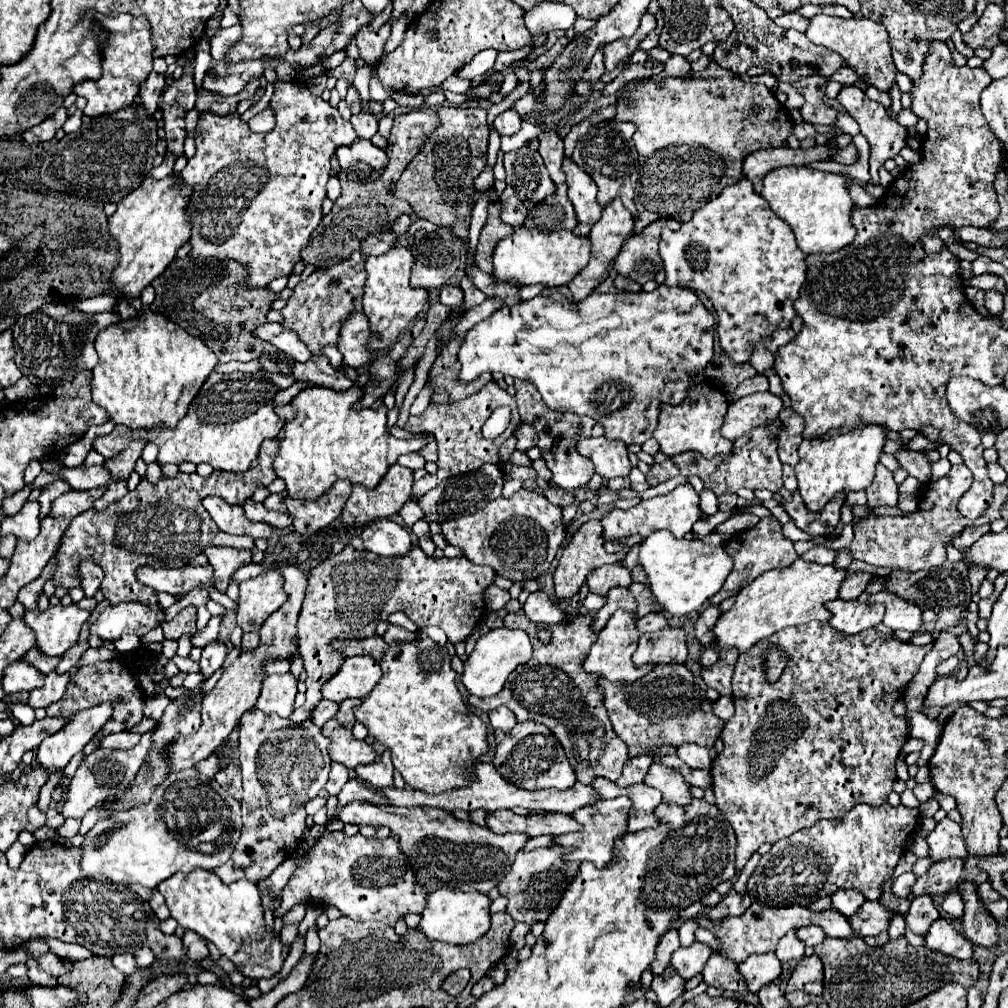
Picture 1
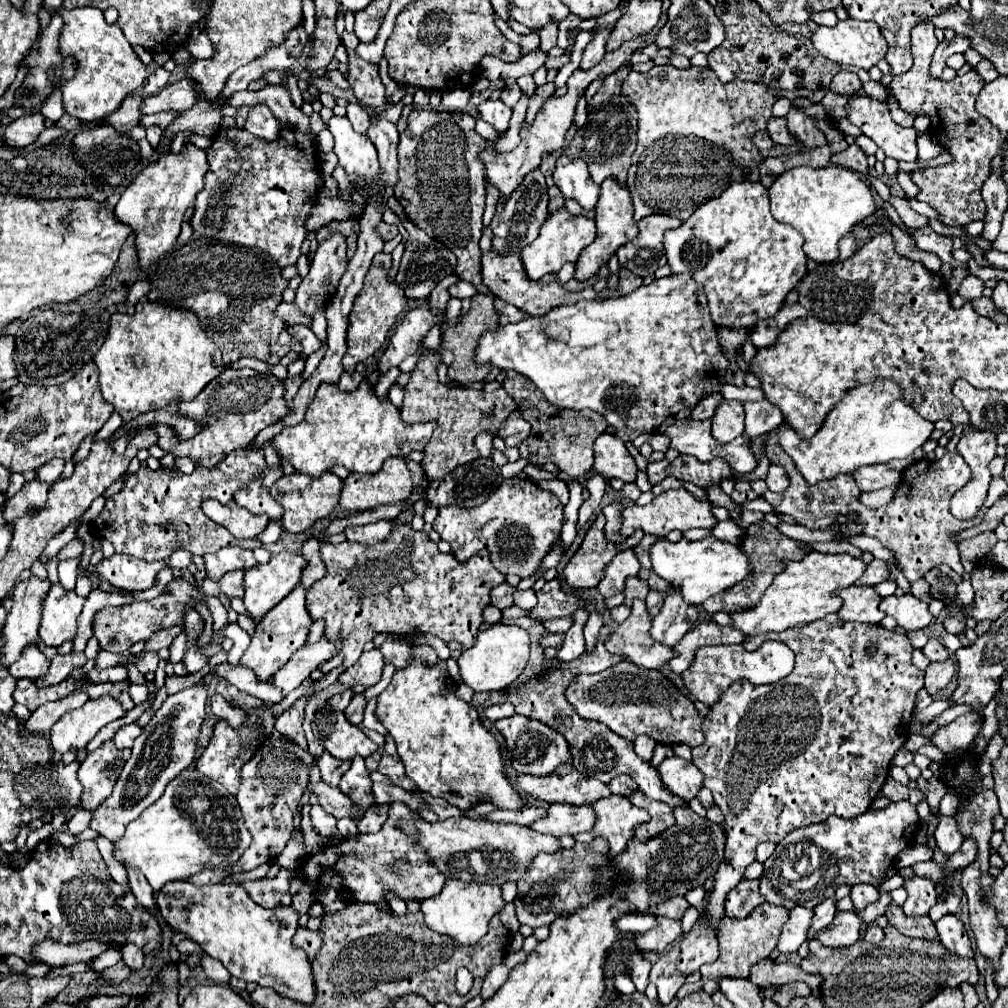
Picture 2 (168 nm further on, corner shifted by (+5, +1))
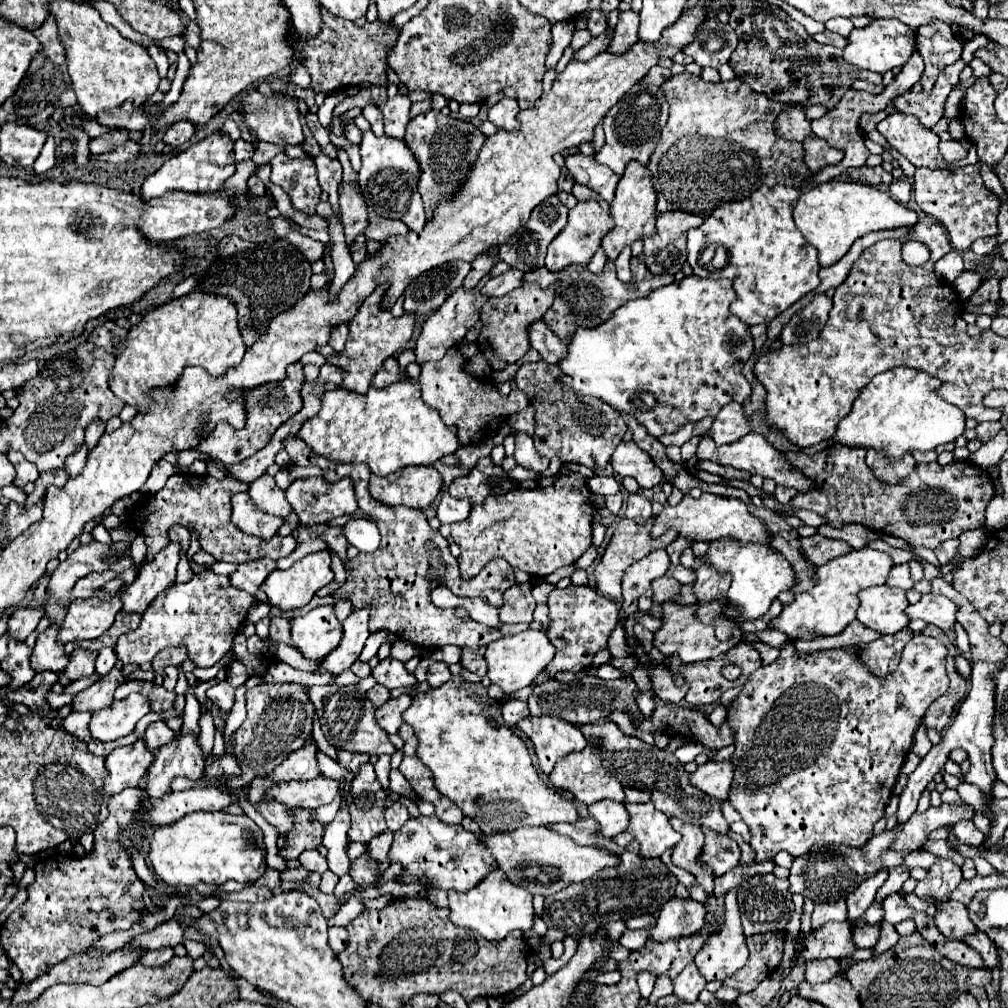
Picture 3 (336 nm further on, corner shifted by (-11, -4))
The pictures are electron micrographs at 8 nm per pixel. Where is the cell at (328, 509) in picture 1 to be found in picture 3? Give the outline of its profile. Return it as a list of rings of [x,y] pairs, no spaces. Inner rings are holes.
[[[322,476],[318,478],[306,478],[306,480],[294,480],[292,486],[286,490],[286,498],[292,506],[292,510],[298,514],[300,524],[306,528],[326,524],[334,518],[354,514],[358,510],[356,496],[354,496],[354,482],[352,478],[342,478],[340,482],[328,482]]]

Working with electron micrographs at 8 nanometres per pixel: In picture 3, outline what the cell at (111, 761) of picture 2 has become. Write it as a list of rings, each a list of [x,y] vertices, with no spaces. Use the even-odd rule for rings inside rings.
[[[142,740],[114,750],[110,756],[106,756],[108,778],[104,790],[112,796],[128,786],[138,786],[138,780],[146,774],[146,768],[152,764],[152,760],[154,754],[144,746]]]

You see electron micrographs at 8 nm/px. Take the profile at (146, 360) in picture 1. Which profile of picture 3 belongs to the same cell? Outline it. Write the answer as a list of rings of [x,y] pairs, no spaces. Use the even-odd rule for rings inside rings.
[[[196,290],[150,310],[138,326],[130,328],[126,348],[116,356],[108,376],[108,386],[126,404],[144,412],[150,390],[172,386],[184,366],[202,366],[220,376],[224,368],[240,364],[244,352],[246,344],[238,326],[236,304],[226,296]]]

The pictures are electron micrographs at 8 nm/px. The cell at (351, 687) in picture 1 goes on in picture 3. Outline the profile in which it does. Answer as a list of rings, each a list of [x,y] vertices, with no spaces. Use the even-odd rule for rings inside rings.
[[[384,658],[382,662],[378,662],[378,666],[372,668],[372,676],[378,680],[378,684],[382,684],[390,690],[416,686],[416,678],[406,670],[406,666],[392,658]]]

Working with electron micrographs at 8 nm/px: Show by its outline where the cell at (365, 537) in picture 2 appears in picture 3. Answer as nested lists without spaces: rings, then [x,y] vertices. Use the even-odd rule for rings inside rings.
[[[356,518],[348,520],[342,526],[342,534],[346,540],[356,546],[360,552],[374,552],[378,548],[378,528],[368,518]]]

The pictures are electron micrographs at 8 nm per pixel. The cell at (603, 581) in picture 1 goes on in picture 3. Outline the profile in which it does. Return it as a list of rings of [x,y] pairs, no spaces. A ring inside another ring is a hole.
[[[654,550],[652,554],[632,564],[622,578],[624,602],[632,604],[640,596],[652,596],[652,588],[650,588],[652,580],[664,576],[668,568],[670,568],[670,558],[666,550]]]

